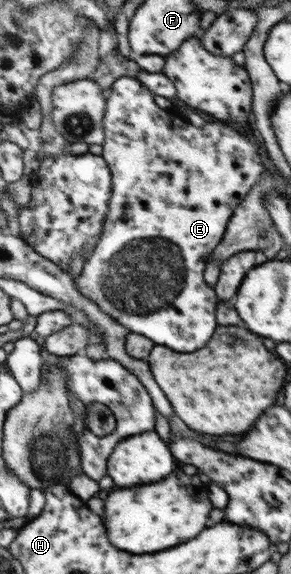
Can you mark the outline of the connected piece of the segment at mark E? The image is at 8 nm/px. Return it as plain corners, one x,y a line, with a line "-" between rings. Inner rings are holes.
120,77
110,88
101,153
111,172
109,213
98,245
73,281
83,296
131,332
173,351
191,353
207,345
217,327
215,313
219,299
203,280
205,265
235,208
264,172
263,157
249,133
227,122
211,118
205,125
193,125
177,108
161,109
154,101
154,93
137,78

